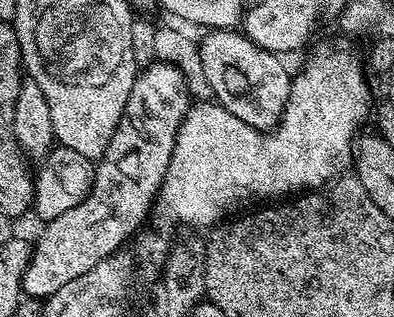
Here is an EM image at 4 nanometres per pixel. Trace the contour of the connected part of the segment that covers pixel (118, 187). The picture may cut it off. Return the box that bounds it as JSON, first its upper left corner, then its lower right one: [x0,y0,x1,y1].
[22,61,192,301]

